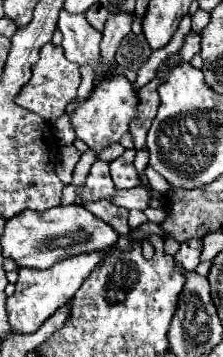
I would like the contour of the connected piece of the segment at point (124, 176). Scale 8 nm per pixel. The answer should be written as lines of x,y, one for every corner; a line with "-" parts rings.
127,149
121,157
117,157
115,161
109,163
109,167
111,167
111,179
113,179
117,189
137,187
141,183
139,173
133,167
133,159
135,159
135,149

